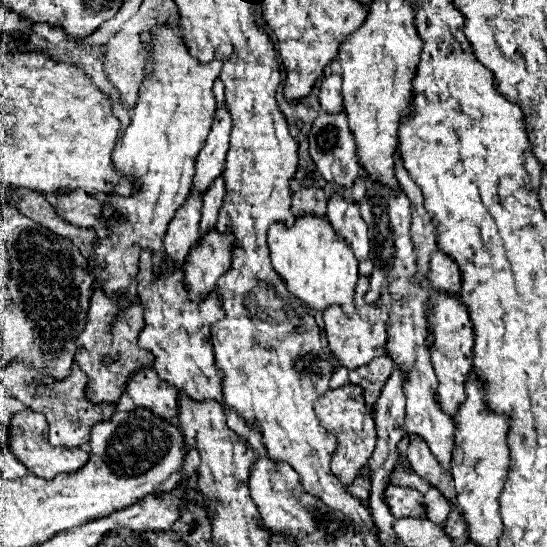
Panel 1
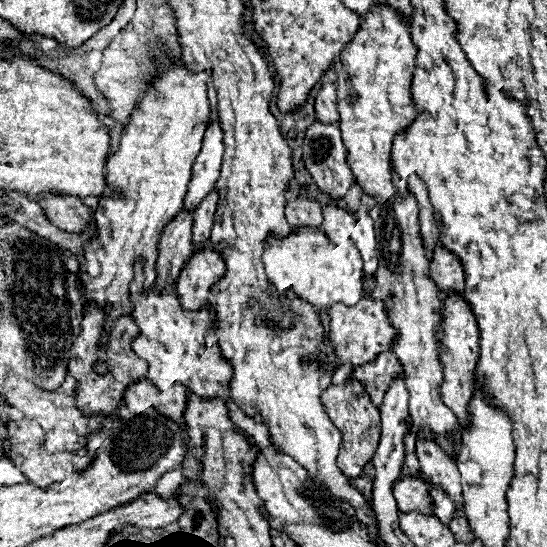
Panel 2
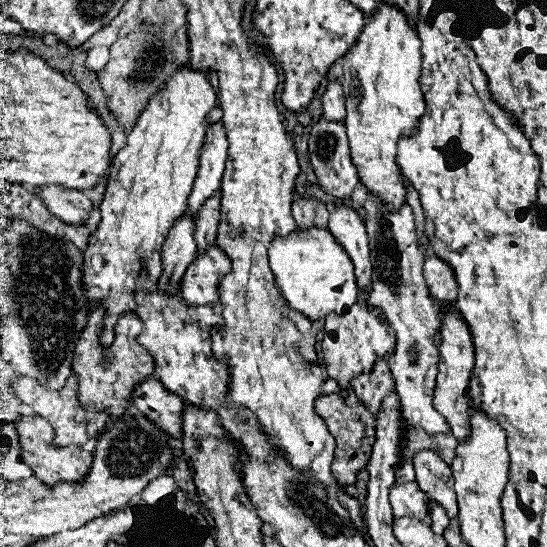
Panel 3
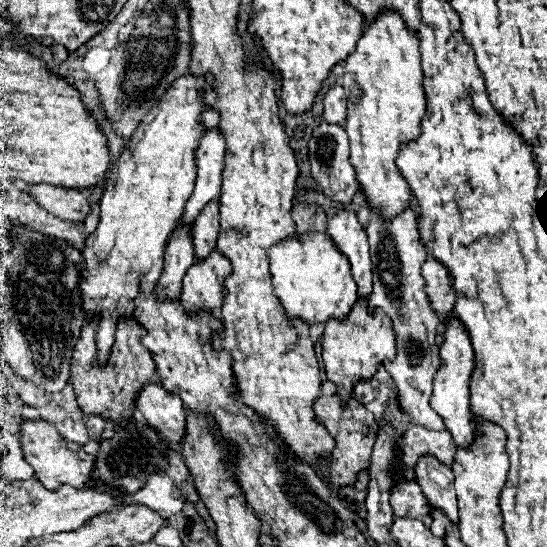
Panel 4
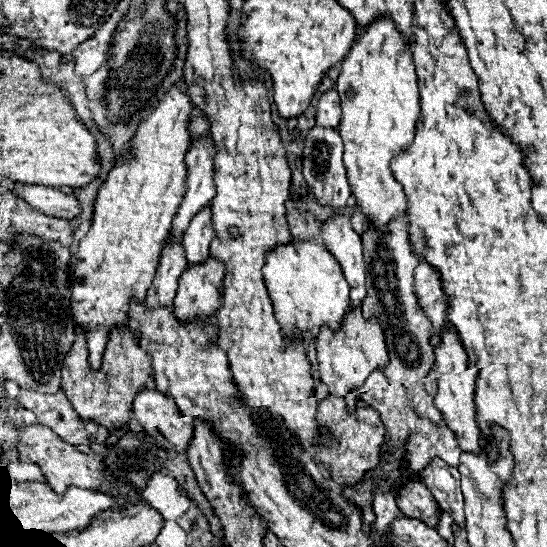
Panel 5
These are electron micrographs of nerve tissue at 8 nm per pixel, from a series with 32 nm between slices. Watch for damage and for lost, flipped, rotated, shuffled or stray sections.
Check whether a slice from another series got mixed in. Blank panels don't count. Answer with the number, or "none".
none

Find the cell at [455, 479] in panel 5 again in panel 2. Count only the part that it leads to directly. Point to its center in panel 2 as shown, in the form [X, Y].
[440, 469]

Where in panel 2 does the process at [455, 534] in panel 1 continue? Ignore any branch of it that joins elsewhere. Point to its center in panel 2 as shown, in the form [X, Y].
[461, 528]

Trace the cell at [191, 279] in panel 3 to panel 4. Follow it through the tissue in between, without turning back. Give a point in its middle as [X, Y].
[204, 285]

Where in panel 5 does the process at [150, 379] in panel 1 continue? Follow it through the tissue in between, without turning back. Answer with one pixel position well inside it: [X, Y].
[156, 412]

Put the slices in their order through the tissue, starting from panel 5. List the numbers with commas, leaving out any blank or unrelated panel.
5, 4, 3, 2, 1

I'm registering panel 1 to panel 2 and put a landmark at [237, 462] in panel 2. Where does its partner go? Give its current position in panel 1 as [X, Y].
[231, 468]

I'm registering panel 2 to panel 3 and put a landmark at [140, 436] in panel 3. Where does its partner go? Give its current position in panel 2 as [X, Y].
[146, 430]

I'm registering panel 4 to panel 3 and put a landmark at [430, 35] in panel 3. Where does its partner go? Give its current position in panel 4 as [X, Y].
[430, 35]

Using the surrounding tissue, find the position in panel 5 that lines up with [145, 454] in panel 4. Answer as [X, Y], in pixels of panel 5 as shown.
[151, 453]

